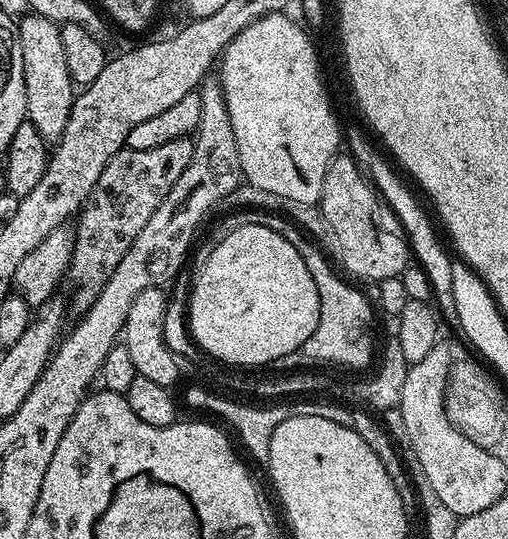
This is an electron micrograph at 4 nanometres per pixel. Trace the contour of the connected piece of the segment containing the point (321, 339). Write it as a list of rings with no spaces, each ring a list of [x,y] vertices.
[[[249,212],[243,216],[246,224],[262,224],[287,238],[295,250],[307,262],[311,274],[317,283],[319,290],[319,326],[315,326],[315,334],[311,334],[307,345],[307,352],[314,362],[325,364],[342,364],[345,368],[365,368],[375,360],[375,348],[373,352],[373,312],[374,305],[357,288],[348,284],[348,279],[340,280],[333,273],[333,268],[321,257],[321,252],[292,224],[281,216],[268,216],[265,212]]]

